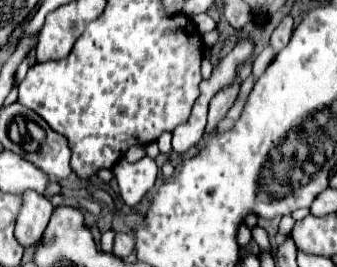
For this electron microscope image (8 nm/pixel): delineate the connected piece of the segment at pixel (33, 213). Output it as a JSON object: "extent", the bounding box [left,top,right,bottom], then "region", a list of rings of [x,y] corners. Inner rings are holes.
{"extent":[16,191,52,247],"region":[[[26,191],[22,197],[22,207],[16,217],[16,239],[24,247],[32,247],[40,241],[50,215],[52,215],[52,203],[44,197],[38,195],[36,191]]]}

